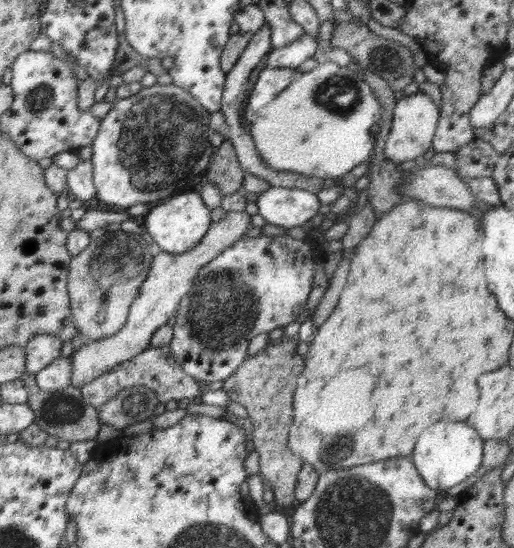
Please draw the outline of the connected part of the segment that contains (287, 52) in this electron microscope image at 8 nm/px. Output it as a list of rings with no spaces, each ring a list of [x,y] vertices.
[[[302,34],[294,41],[268,52],[266,63],[271,68],[295,68],[315,54],[320,39],[312,34]]]

